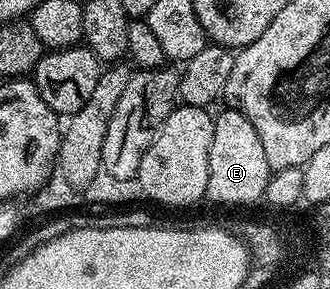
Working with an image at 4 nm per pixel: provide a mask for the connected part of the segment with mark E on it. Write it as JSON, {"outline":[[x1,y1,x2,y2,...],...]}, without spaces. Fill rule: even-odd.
{"outline":[[226,108,214,115,213,148,209,148,209,184,206,201,220,202,223,206,251,206,264,201,263,193,272,176,269,160,265,160,265,148,257,128,238,108]]}

